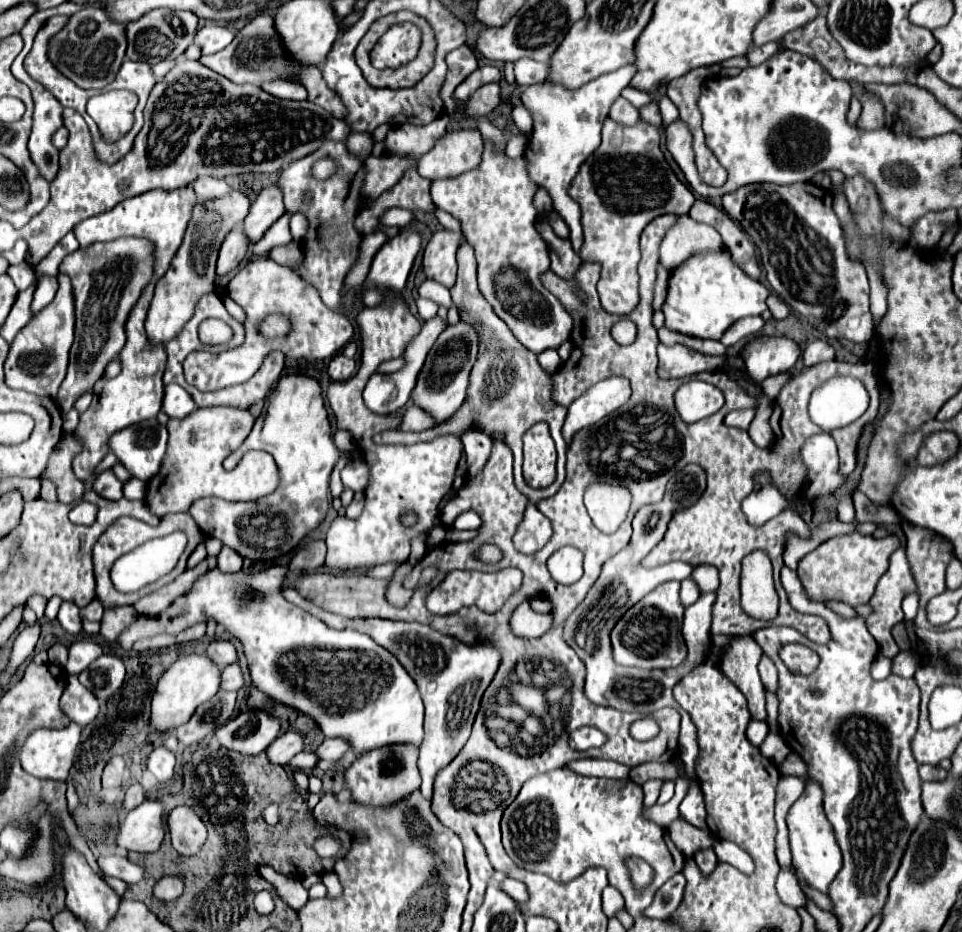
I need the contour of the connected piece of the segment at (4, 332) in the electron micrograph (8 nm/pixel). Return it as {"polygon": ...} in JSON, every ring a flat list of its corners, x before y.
{"polygon":[[31,286,31,288,25,290,25,292,19,292,19,296,17,296,17,300,15,300,15,304,13,304,7,320,5,320,5,324,1,326,1,336,3,336,7,342,13,342,15,334,17,334,17,332,31,320,31,316,33,316,33,312,31,312,33,288,35,288,35,286]]}

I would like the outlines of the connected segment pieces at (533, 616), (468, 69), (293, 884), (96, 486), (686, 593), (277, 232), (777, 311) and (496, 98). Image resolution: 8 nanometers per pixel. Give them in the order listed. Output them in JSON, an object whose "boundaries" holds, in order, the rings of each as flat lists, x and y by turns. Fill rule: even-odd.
{"boundaries":[[[523,602,511,618,511,626,513,632,519,636,539,636,543,634,549,626,551,626,551,616,549,614,537,614,535,610,531,610,529,602]],[[459,46,455,48,453,52,447,54,447,78,445,78,445,84,441,86,441,98,443,102,451,102,451,96,453,96,453,90,477,68,477,58,473,54,473,50,469,46]],[[259,866,259,874,275,886,277,894,283,898,283,902,287,902,293,910,299,910,307,904,309,900,309,892,301,886,301,880,299,878,293,878,293,876,285,876,285,874,279,874,275,872,271,866]],[[111,470,101,472,95,480,93,480,93,490,107,498,107,500,121,500,123,498,123,482,119,482,115,478,115,474,111,474]],[[685,578,681,582,681,602,683,602,683,606,693,604,699,598,699,594,701,594,699,586,697,586,697,582,693,578]],[[285,212,265,234,259,242,251,246,253,256,265,256,273,246,281,246,291,242,291,232,289,232,289,212]],[[771,294,771,296,767,298,767,306,769,306,769,310,771,310,771,314,773,314,775,320,783,320,783,318,789,316,789,306,783,304,777,294]],[[491,82,483,88,479,88,465,104,467,104,467,112,469,114,491,114,501,102,501,84,499,82]]]}

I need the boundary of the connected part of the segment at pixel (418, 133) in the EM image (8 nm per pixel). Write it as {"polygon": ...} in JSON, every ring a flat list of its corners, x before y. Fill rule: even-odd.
{"polygon":[[443,114,443,116,435,118,435,122,431,122,427,126,409,126,409,124,403,124,403,126,391,128,387,138,385,138,387,152,393,152,393,154,411,154,413,158,417,158,419,154,425,154,445,134,447,120,449,118]]}

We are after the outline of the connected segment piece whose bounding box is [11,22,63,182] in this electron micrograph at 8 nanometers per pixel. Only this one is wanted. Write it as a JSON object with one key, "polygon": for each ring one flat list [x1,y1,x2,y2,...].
{"polygon":[[31,22,31,36,23,36,23,40,25,40,25,48,23,48,21,54,15,58,15,62,13,62,13,66,11,66,11,72,13,72,13,76,15,76,17,80,25,82,25,84,31,88,31,92,33,92,35,112,33,112,33,130,31,130,29,146,27,146,27,148,29,148,31,160,35,162,35,166,37,166,41,178,45,178,47,182,53,182,55,176,57,176,57,172,59,172,59,150,53,146,51,138,53,138,53,134,63,126,63,116,61,116,61,114,63,114,63,108,61,108,61,104,55,100,55,96,49,94,49,92,47,92,39,82,35,82,35,80,25,72,25,68,23,68,23,60,25,60,27,52,31,50,31,42,33,42,35,34,39,32,39,28,41,28,43,24,45,24,45,22]]}

